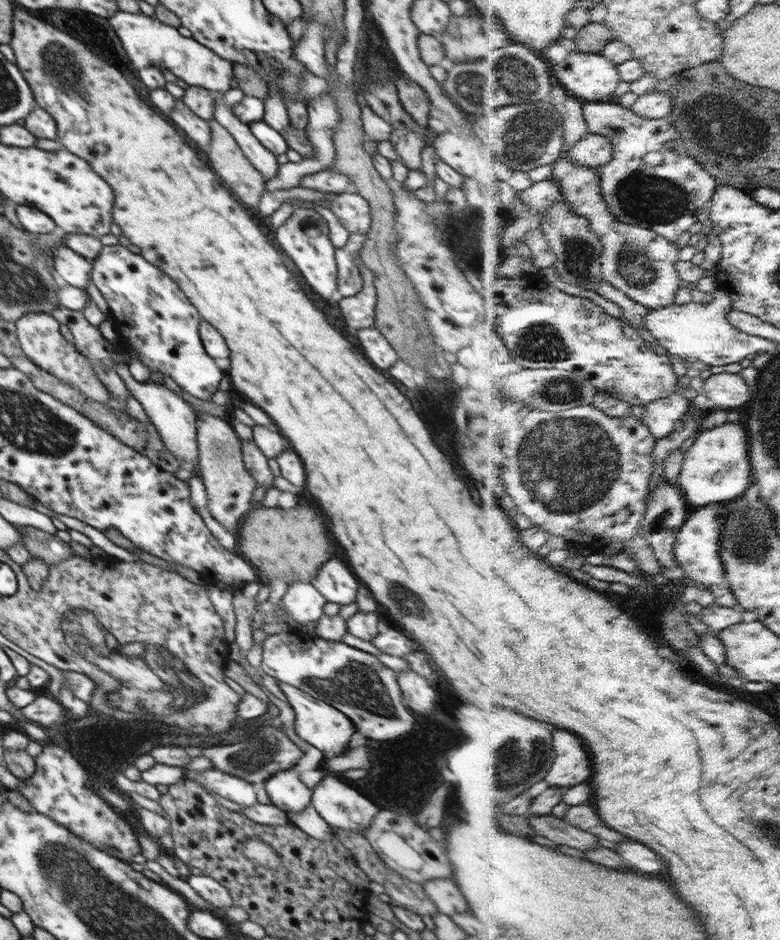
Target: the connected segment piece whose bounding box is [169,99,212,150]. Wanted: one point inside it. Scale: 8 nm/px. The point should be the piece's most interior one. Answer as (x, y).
(198, 129)

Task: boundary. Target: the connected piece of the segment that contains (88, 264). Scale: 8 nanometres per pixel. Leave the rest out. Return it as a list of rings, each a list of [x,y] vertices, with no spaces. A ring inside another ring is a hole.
[[[66,245],[57,246],[53,250],[53,268],[70,285],[86,291],[91,280],[92,261],[74,252]]]

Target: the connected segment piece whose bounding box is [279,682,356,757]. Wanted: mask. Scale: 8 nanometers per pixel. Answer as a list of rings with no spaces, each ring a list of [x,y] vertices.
[[[279,682],[279,687],[285,696],[285,700],[290,703],[296,713],[295,732],[302,740],[320,749],[327,757],[338,756],[338,754],[346,752],[346,748],[348,748],[350,740],[352,740],[352,734],[356,732],[354,723],[346,714],[326,704],[326,702],[310,696],[306,691],[300,690],[296,686],[286,682]]]

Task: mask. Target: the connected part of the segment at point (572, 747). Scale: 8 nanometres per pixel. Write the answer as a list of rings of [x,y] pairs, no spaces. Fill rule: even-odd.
[[[558,730],[556,732],[556,750],[558,750],[558,758],[556,758],[556,764],[547,780],[550,782],[550,786],[573,787],[586,782],[594,774],[590,752],[586,750],[584,742],[576,734]]]

